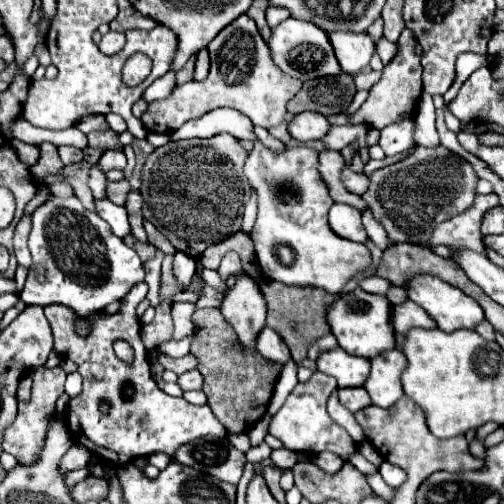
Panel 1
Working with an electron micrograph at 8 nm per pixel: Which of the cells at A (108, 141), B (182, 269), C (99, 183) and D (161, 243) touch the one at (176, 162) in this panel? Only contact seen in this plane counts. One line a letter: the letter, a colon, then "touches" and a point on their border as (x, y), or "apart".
A: apart
B: touches (186, 254)
C: apart
D: touches (161, 233)

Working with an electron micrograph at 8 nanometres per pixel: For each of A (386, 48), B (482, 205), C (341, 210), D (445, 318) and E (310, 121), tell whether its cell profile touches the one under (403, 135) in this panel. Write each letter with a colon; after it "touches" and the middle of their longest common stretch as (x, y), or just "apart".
A: apart
B: apart
C: apart
D: apart
E: apart

